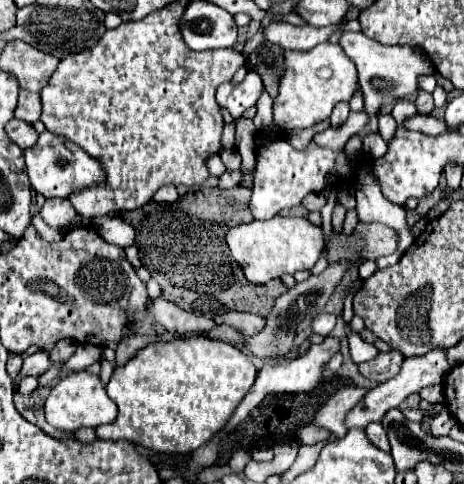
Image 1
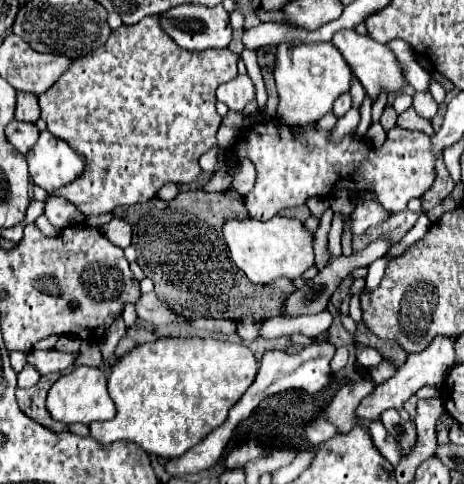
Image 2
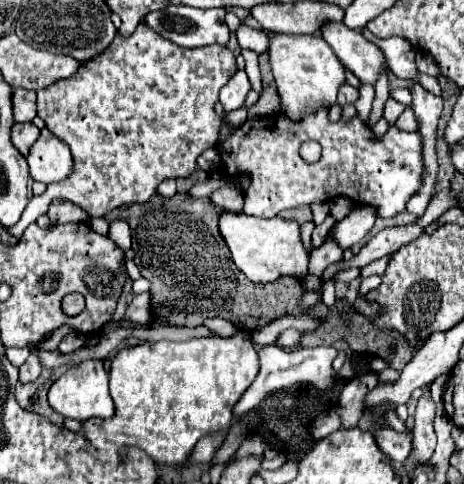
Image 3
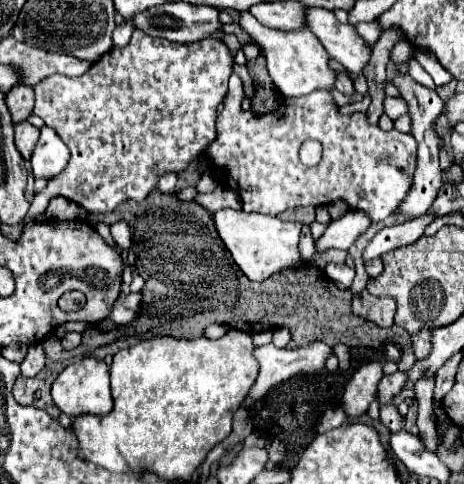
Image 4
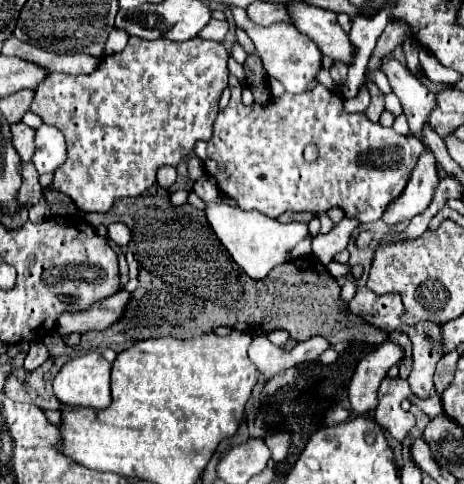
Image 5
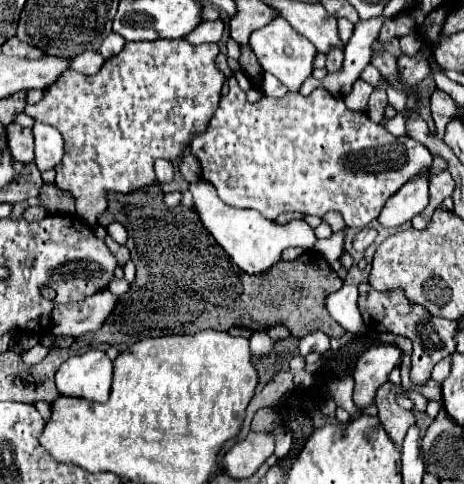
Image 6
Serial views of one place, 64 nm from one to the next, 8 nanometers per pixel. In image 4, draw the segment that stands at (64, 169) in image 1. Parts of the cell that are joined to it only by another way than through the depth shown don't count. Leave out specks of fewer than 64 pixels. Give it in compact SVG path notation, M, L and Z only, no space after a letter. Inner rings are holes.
M44 126L40 132L40 140L36 142L30 156L30 168L34 178L50 180L58 176L60 172L64 172L68 160L70 160L68 146L52 128Z

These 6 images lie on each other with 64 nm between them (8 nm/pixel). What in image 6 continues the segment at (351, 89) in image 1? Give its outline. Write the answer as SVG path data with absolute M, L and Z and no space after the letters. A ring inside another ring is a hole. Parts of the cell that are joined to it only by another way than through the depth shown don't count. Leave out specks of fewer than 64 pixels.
M284 18L272 20L268 26L256 30L250 34L250 46L264 68L264 72L274 74L290 92L298 92L302 82L312 74L314 70L314 58L316 58L316 48L310 40L300 36Z

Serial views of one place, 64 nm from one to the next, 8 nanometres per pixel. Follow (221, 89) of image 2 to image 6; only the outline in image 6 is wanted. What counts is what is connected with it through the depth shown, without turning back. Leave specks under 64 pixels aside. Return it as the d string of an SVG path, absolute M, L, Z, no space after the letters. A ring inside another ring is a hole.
M234 74L228 78L228 86L230 86L230 92L226 98L220 100L220 106L216 110L216 114L212 116L210 120L210 126L204 134L196 136L190 144L190 150L192 154L200 160L202 164L202 178L206 182L210 182L216 190L218 190L218 196L234 206L234 208L254 208L258 210L262 216L274 220L278 214L282 212L302 212L302 214L316 214L316 216L324 216L326 212L330 210L336 210L342 214L346 226L352 226L352 228L364 228L366 224L370 224L372 220L376 220L380 216L380 210L382 206L386 204L386 200L396 194L412 176L416 176L418 172L422 172L424 168L428 168L432 164L432 154L428 152L428 148L424 148L420 142L412 140L410 136L392 136L382 124L374 124L364 112L350 112L346 106L344 106L344 100L342 98L336 98L332 96L326 88L316 88L310 96L300 96L300 94L286 94L284 98L268 98L264 96L262 100L254 102L254 104L248 104L246 102L246 96L244 92L240 90L238 82L234 80Z

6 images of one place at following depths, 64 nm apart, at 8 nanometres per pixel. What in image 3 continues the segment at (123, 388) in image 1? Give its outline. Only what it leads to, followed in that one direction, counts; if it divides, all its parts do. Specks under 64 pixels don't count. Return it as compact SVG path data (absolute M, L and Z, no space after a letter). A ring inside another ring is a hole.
M236 332L230 338L210 336L210 338L192 338L182 342L144 342L134 348L120 350L110 368L112 382L112 400L116 414L112 418L90 418L84 422L84 434L94 446L94 452L100 460L110 460L114 452L120 452L124 446L142 448L154 462L168 466L184 466L188 454L196 442L212 432L224 430L232 420L232 406L240 400L246 388L254 382L258 374L258 354L250 344L250 338L242 332Z

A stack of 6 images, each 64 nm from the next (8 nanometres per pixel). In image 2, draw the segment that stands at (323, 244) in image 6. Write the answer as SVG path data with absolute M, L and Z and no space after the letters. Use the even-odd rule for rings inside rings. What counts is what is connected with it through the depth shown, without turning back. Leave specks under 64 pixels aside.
M362 196L356 202L356 210L352 212L352 234L360 236L368 228L388 220L390 216L392 216L390 212L384 212L384 208L380 208L380 202L376 200L376 196Z

